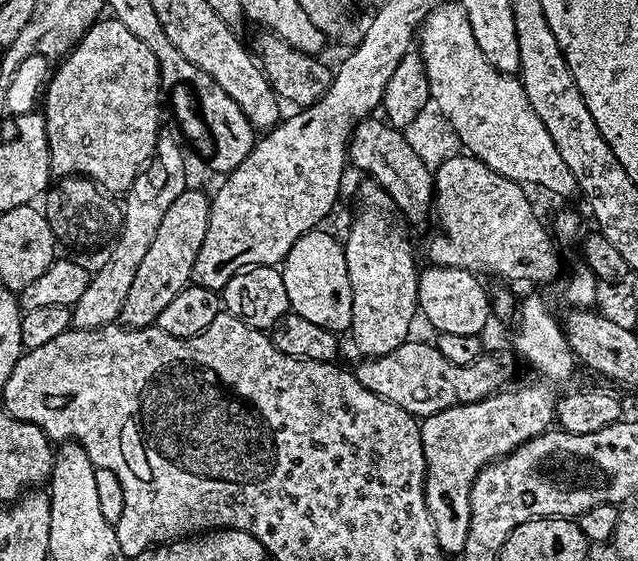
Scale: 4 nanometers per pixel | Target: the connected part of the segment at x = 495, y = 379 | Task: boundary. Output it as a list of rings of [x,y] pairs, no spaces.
[[[407,341],[399,349],[381,355],[378,359],[368,357],[355,367],[357,380],[371,393],[399,405],[414,417],[434,415],[443,409],[451,409],[460,403],[474,403],[496,395],[506,386],[513,375],[513,363],[505,355],[486,353],[471,365],[451,365],[432,342]]]

